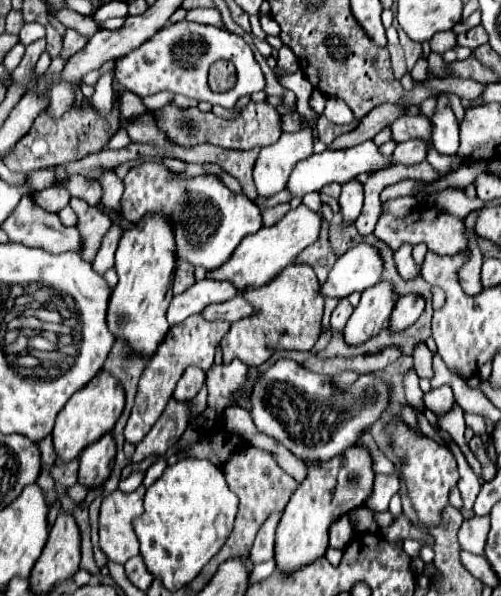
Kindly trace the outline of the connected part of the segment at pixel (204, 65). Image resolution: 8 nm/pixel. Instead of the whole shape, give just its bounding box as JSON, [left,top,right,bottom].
[114,21,264,109]

